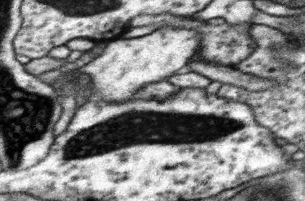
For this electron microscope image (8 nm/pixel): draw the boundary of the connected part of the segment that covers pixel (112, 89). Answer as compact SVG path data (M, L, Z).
M157 29L137 39L117 38L106 45L104 53L83 67L83 75L95 89L93 101L127 101L137 99L137 91L149 83L159 83L175 71L187 65L187 59L195 53L199 35L192 29Z

